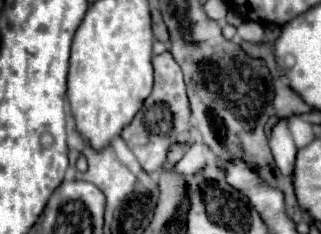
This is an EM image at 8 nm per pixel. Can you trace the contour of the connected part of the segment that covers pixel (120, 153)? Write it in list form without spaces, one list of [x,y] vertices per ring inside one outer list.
[[[121,134],[114,138],[111,144],[107,148],[113,148],[113,154],[117,158],[117,162],[122,164],[122,161],[132,161],[132,158],[135,157],[133,150],[127,146],[127,142],[121,138]]]

